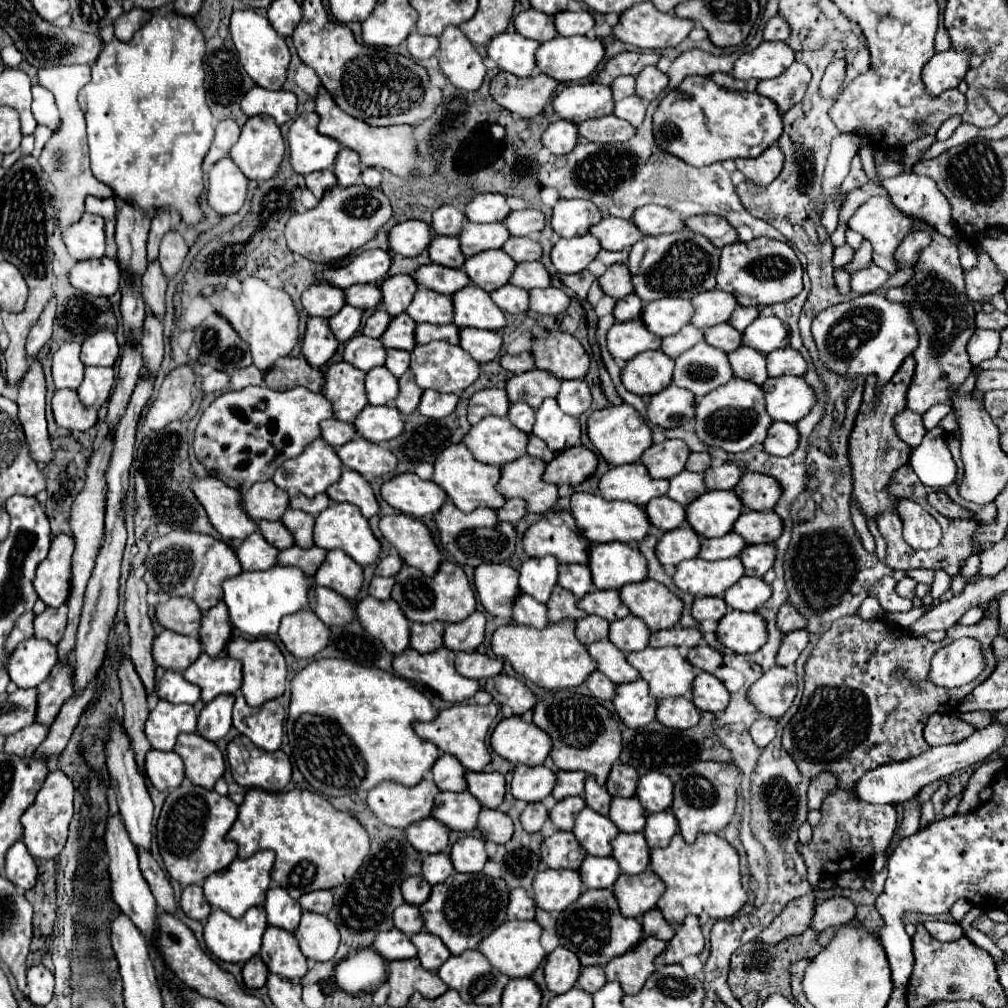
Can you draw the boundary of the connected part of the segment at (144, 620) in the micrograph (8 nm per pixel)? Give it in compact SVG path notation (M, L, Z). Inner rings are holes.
M133 572L127 578L127 590L125 590L125 616L131 636L131 650L129 658L135 664L135 670L147 690L149 698L157 696L155 688L155 660L153 660L153 624L149 618L149 604L145 600L147 584L143 578L135 578Z

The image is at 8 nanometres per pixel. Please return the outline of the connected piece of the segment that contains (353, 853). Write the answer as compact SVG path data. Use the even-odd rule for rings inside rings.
M301 788L279 794L247 790L227 840L237 842L239 858L249 858L263 848L275 850L273 880L295 900L301 894L347 882L369 854L369 834L355 816L335 810L327 798Z

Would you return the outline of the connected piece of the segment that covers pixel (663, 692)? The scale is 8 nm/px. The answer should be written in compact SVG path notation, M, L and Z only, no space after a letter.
M673 646L631 652L627 660L641 672L643 680L649 682L651 696L657 700L689 696L693 690L695 666Z

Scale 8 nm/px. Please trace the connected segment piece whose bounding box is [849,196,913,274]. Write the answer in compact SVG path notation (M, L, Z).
M873 196L873 198L869 198L869 200L853 214L853 218L849 220L849 226L851 226L855 232L863 234L863 236L873 244L873 262L875 262L877 266L881 266L881 268L887 270L889 274L895 274L895 272L899 270L899 262L897 262L897 258L895 258L895 250L899 248L901 240L911 232L913 220L911 220L905 212L901 212L901 210L891 202L889 196Z

